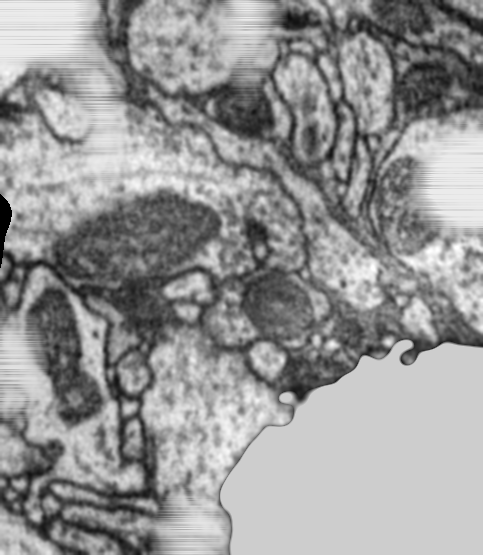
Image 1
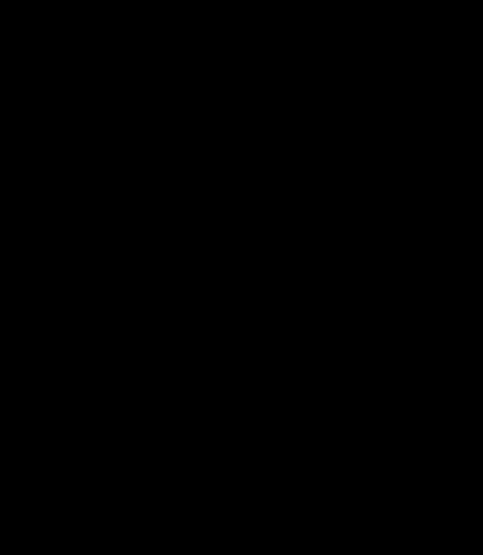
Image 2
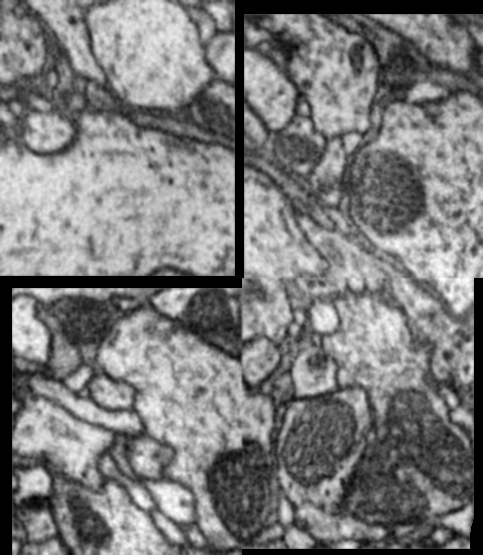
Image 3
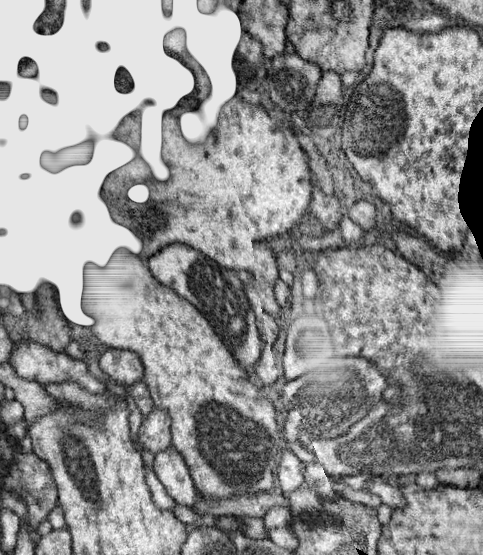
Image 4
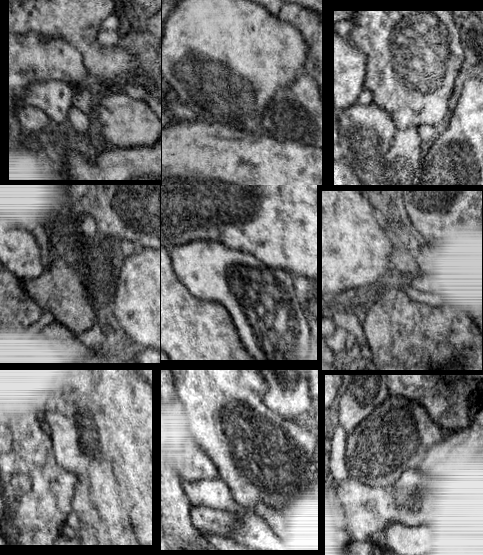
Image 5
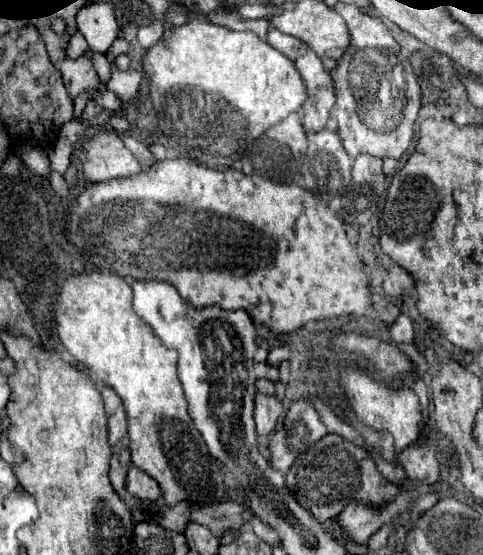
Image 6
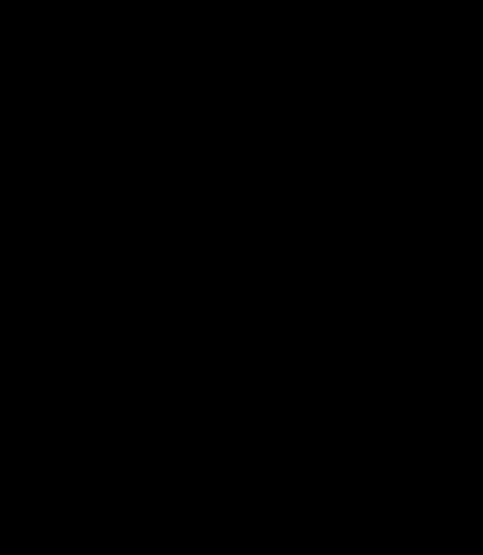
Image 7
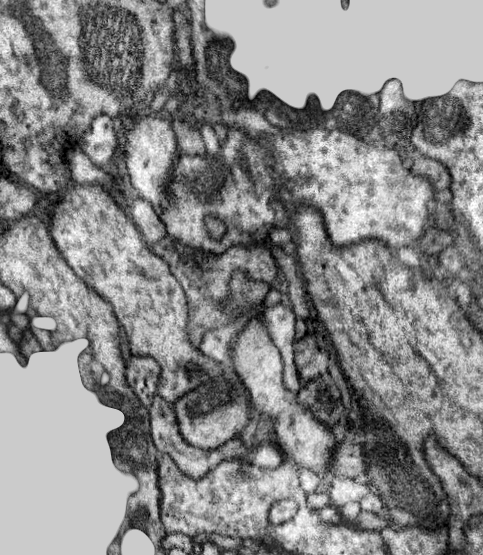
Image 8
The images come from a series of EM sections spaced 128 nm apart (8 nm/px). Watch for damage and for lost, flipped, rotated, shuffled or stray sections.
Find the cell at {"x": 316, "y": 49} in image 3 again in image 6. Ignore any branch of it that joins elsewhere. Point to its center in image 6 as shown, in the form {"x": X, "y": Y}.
{"x": 378, "y": 96}

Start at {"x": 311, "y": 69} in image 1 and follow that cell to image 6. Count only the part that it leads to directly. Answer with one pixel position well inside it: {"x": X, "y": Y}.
{"x": 316, "y": 110}

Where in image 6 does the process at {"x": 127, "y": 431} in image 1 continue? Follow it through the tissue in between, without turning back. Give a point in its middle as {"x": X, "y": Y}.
{"x": 139, "y": 484}

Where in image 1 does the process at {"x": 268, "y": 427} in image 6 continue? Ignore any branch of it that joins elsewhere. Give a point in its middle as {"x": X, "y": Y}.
{"x": 268, "y": 359}

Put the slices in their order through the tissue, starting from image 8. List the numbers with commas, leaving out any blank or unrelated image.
8, 6, 5, 4, 3, 1

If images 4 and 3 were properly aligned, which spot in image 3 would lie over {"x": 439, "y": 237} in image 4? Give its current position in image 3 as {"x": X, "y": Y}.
{"x": 457, "y": 297}

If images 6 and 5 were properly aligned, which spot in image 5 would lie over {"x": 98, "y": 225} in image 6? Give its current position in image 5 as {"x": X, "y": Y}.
{"x": 133, "y": 194}

